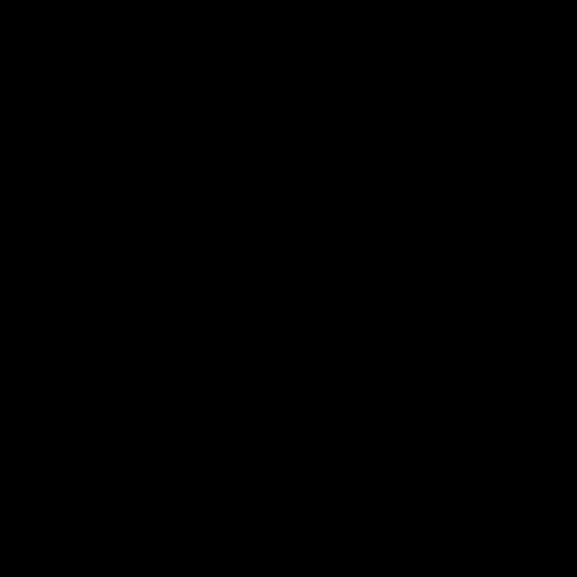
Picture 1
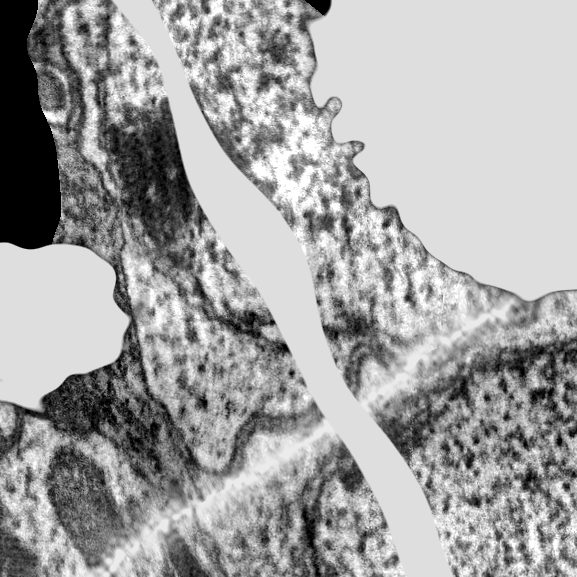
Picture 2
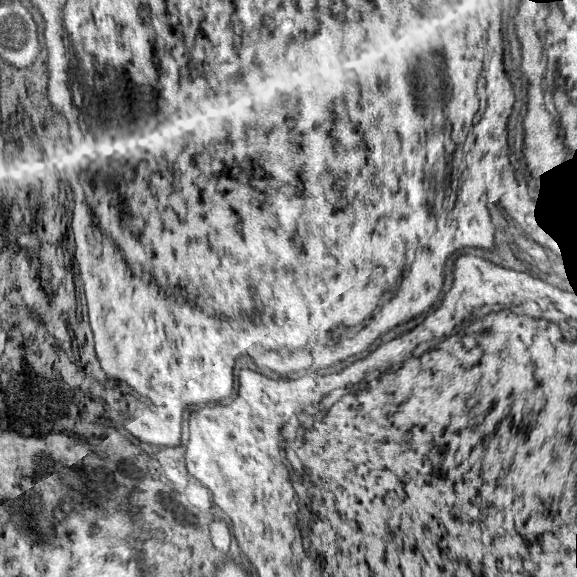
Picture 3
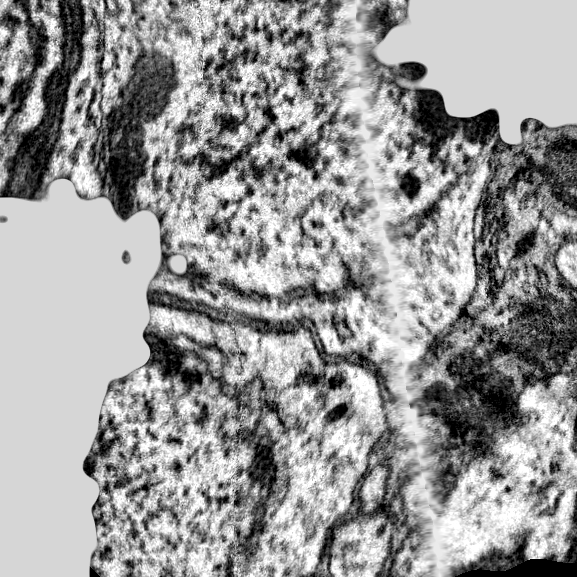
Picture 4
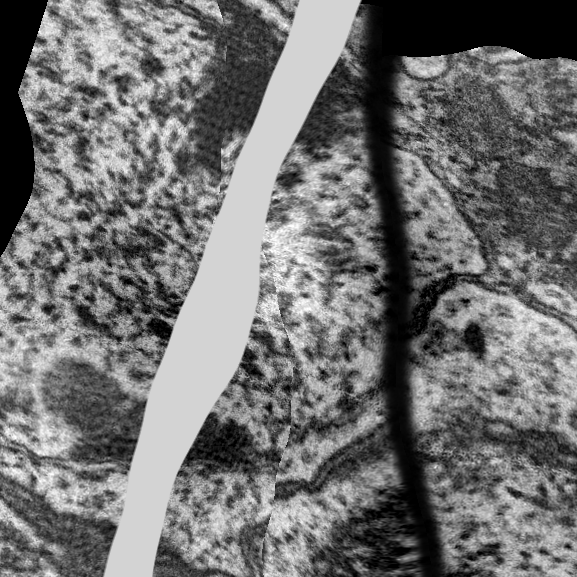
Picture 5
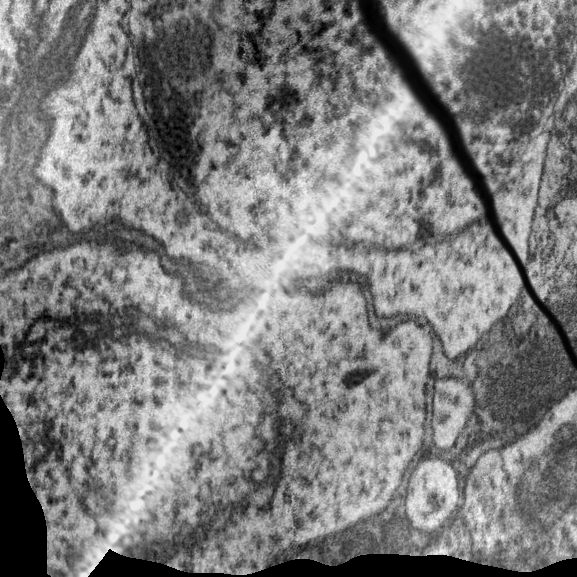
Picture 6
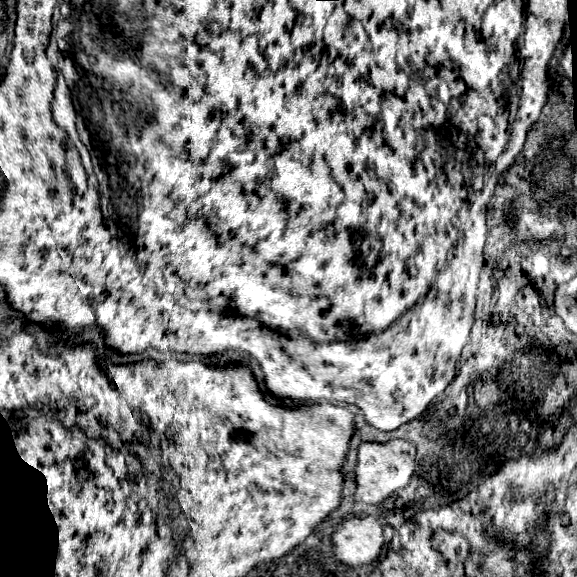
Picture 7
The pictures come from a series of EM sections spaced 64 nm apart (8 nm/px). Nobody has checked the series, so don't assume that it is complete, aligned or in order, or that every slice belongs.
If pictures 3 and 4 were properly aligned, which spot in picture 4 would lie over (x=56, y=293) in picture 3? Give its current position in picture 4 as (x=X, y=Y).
(x=501, y=228)

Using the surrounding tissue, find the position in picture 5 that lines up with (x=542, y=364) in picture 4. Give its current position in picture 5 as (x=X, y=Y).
(x=514, y=136)

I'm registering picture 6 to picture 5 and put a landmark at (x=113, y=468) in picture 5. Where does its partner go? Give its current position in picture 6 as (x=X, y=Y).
(x=134, y=90)

